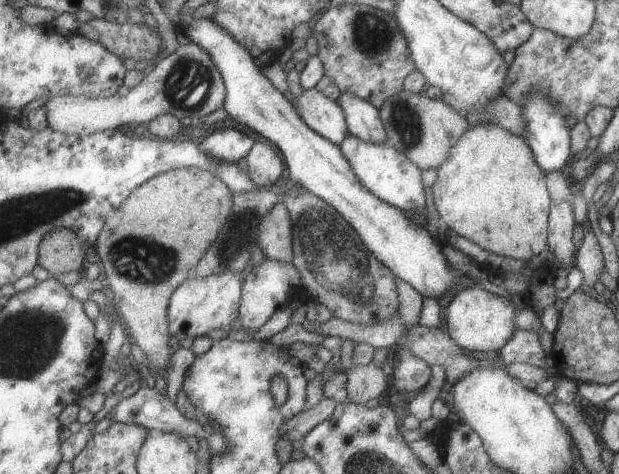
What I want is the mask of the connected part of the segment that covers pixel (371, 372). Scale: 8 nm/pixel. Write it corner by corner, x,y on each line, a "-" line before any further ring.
372,363
353,366
345,372
348,401
355,404
365,404
380,397
388,385
386,373

